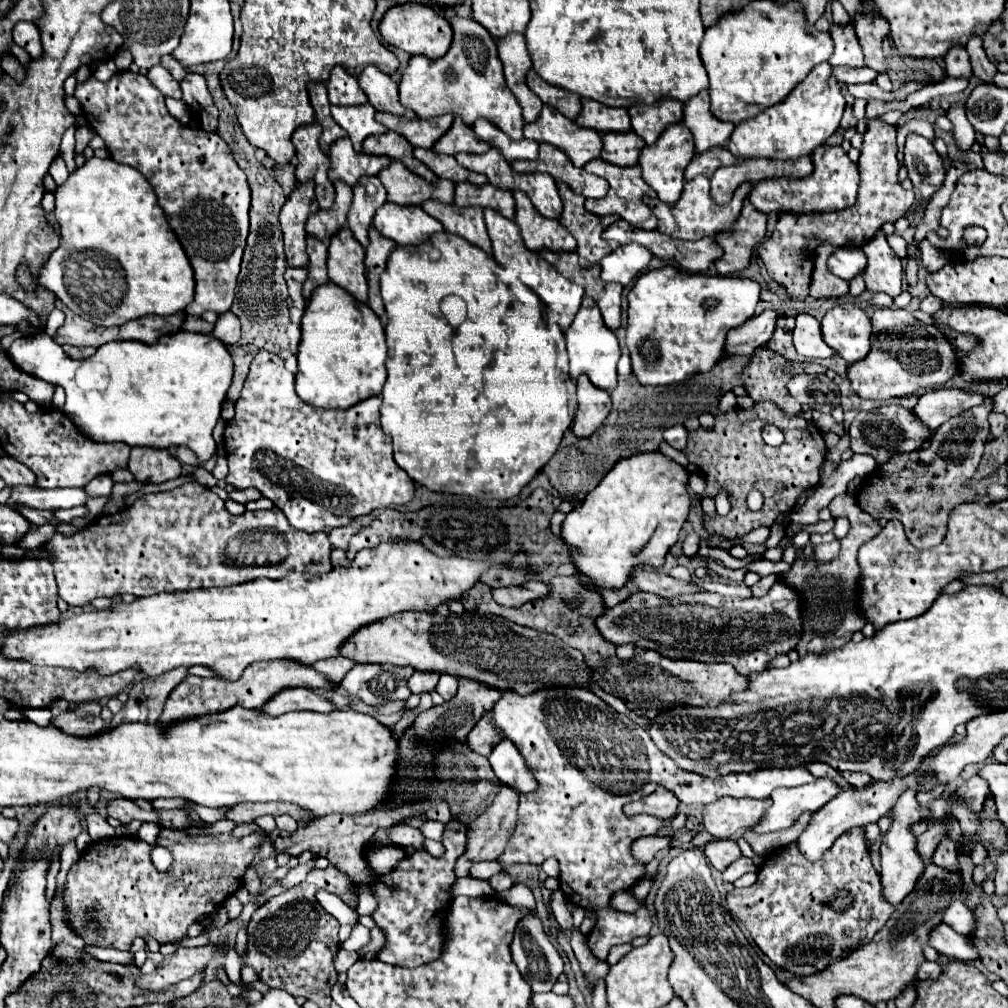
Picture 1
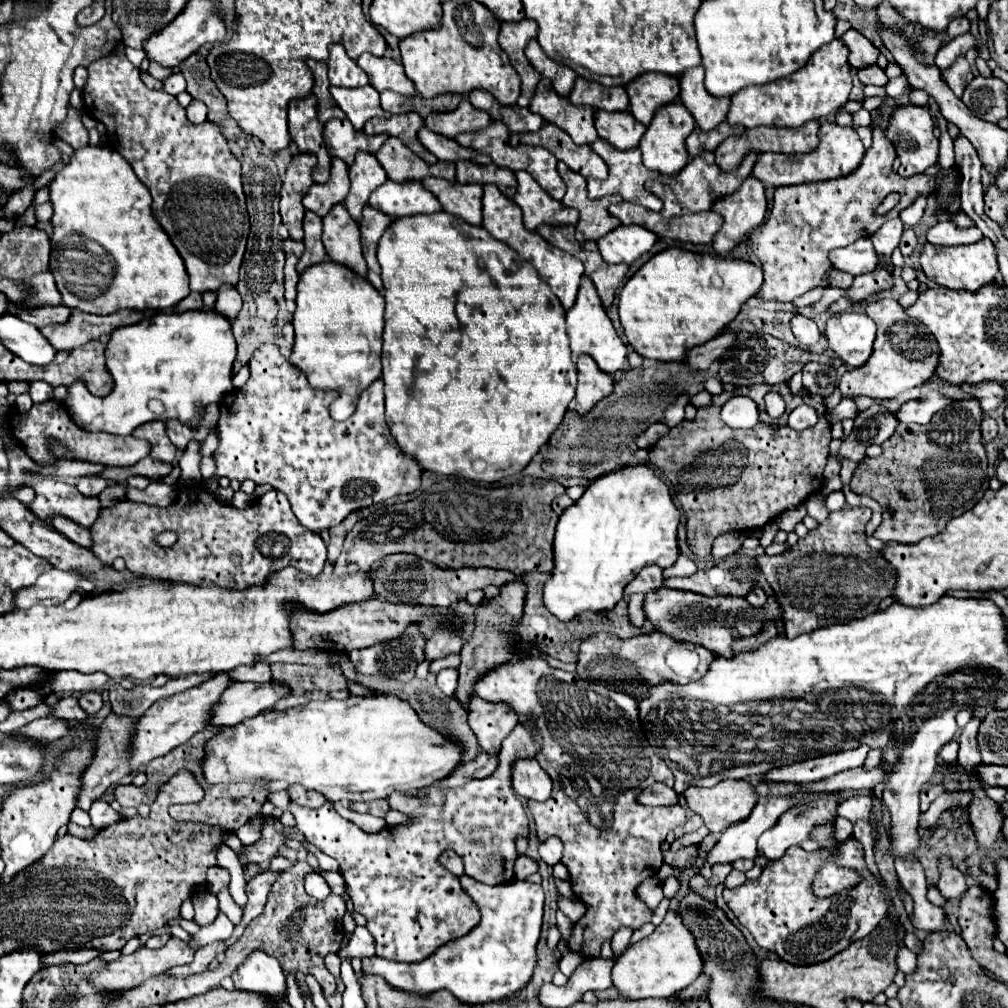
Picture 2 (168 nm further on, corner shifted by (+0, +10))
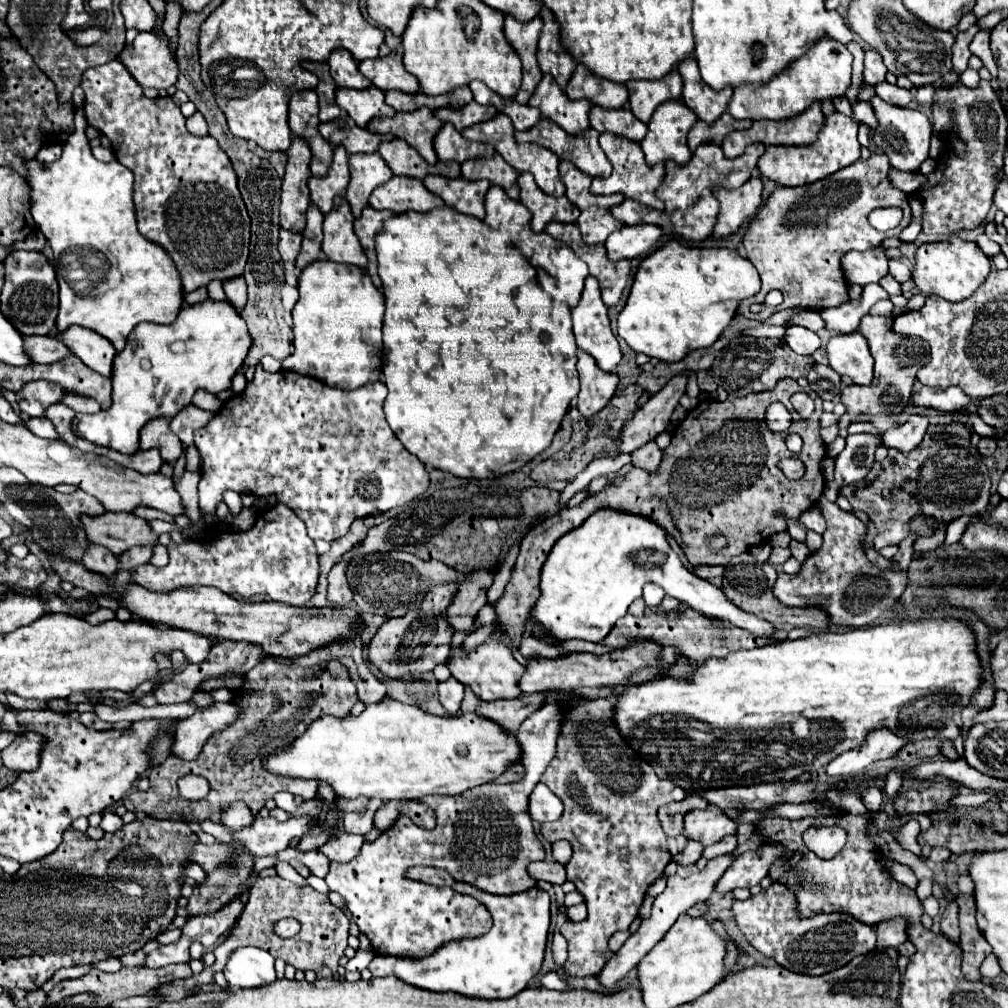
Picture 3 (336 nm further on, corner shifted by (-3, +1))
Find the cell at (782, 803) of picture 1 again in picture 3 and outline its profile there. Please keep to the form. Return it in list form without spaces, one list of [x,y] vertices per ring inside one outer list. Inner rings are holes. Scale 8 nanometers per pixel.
[[[721,855],[721,857],[711,859],[703,871],[697,871],[697,873],[693,873],[693,875],[689,875],[689,877],[679,877],[679,875],[667,877],[667,887],[665,887],[665,891],[663,891],[659,897],[655,897],[655,903],[653,903],[653,909],[651,909],[651,917],[649,917],[647,921],[643,921],[641,927],[639,927],[639,931],[633,933],[633,935],[623,943],[623,947],[607,961],[605,969],[597,975],[597,983],[599,983],[603,989],[615,993],[615,991],[619,989],[619,983],[627,977],[627,973],[629,973],[633,967],[637,967],[637,963],[643,959],[643,955],[647,955],[647,951],[651,951],[653,945],[657,945],[659,939],[663,939],[663,935],[669,931],[669,927],[673,925],[673,921],[675,921],[681,913],[685,913],[689,907],[693,907],[697,901],[707,901],[707,897],[715,891],[715,885],[717,885],[717,881],[719,881],[719,877],[723,877],[727,865],[731,865],[735,859],[737,859],[735,855]]]

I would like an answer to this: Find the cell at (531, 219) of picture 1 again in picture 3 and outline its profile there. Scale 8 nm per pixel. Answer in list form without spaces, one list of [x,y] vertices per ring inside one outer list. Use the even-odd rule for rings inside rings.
[[[521,173],[517,179],[521,187],[521,203],[529,209],[531,213],[531,229],[533,231],[543,231],[547,223],[559,221],[559,223],[577,223],[579,209],[571,205],[565,197],[549,197],[545,195],[533,181],[529,173]]]

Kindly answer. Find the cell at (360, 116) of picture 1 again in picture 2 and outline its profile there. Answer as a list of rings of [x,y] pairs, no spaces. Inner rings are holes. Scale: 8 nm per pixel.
[[[366,84],[364,88],[330,86],[330,94],[336,104],[346,112],[356,130],[362,130],[362,126],[374,116],[388,116],[388,112],[380,108],[380,94],[370,84]]]

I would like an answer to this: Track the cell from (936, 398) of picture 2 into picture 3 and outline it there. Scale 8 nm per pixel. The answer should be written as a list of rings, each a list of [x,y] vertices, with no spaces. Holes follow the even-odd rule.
[[[909,415],[907,423],[903,425],[897,425],[897,427],[891,427],[889,431],[883,433],[883,443],[887,447],[895,447],[895,449],[901,449],[901,451],[911,451],[915,449],[925,431],[927,431],[927,425],[929,425],[929,419],[925,415]]]

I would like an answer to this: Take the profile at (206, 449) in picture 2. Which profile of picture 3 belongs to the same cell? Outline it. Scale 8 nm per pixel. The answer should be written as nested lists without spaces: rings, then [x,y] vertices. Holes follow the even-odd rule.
[[[195,446],[185,448],[186,466],[185,469],[189,471],[197,471],[201,469],[201,457]]]

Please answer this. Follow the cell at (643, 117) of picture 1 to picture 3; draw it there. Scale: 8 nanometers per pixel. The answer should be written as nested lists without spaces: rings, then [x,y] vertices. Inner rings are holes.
[[[679,73],[667,75],[663,81],[631,81],[627,85],[629,89],[629,109],[631,113],[643,121],[649,123],[653,111],[663,105],[665,101],[675,101],[681,97],[683,81]]]

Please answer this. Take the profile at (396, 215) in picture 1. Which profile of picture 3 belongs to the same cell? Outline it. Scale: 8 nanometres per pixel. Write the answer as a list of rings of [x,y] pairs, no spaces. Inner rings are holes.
[[[391,177],[385,185],[375,189],[369,197],[369,205],[377,211],[393,211],[393,213],[427,213],[431,209],[443,207],[443,199],[435,197],[431,191],[421,185],[419,179],[411,177]]]

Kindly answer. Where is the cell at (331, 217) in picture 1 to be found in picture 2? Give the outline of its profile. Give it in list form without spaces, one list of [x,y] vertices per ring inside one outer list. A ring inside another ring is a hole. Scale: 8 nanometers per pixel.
[[[332,158],[330,180],[324,184],[314,184],[304,196],[304,208],[316,212],[318,216],[326,216],[334,204],[340,204],[350,190],[348,166],[342,160]]]

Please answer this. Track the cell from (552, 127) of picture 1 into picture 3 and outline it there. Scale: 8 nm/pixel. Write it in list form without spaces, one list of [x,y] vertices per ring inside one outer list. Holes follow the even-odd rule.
[[[543,75],[541,85],[529,99],[531,107],[537,107],[543,117],[557,123],[569,135],[581,135],[589,129],[589,101],[571,101],[565,91],[555,85],[553,77]]]

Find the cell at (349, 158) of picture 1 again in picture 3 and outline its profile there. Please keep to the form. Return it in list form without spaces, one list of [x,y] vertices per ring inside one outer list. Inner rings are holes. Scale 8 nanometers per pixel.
[[[343,117],[337,121],[329,121],[329,123],[321,123],[319,131],[323,135],[323,139],[331,145],[331,147],[345,147],[349,155],[355,153],[375,153],[379,143],[393,139],[391,135],[373,135],[367,129],[359,129],[351,117]]]

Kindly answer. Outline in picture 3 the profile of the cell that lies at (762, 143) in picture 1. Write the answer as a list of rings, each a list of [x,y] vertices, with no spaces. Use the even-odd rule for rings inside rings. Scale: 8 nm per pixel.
[[[819,41],[807,57],[801,57],[801,61],[795,61],[787,73],[781,73],[775,77],[775,81],[763,85],[763,89],[755,89],[755,85],[747,85],[747,89],[735,89],[731,105],[729,105],[729,115],[735,119],[751,119],[751,121],[761,121],[761,119],[791,119],[807,111],[813,103],[823,103],[823,101],[833,101],[837,97],[843,97],[849,91],[851,85],[851,61],[853,55],[847,51],[847,47],[839,41]]]

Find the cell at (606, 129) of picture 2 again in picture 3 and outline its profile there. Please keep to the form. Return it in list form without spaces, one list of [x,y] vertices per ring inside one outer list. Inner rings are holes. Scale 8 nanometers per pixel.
[[[593,107],[591,109],[591,127],[599,133],[613,133],[619,137],[625,137],[629,141],[641,143],[647,135],[647,125],[643,125],[629,109],[619,111],[607,111]]]

